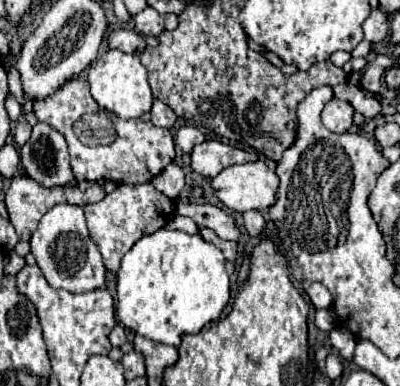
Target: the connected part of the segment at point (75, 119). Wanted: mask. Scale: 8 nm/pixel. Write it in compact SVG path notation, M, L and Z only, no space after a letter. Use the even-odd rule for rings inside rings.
M82 77L68 79L52 97L36 99L34 115L66 137L76 183L104 179L116 185L144 185L174 161L174 141L168 129L154 127L150 121L120 119L108 113L92 99L90 85Z

